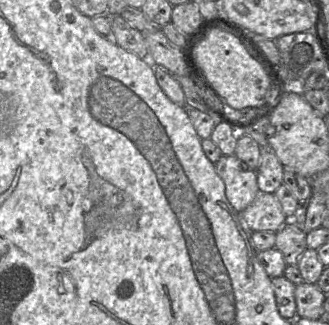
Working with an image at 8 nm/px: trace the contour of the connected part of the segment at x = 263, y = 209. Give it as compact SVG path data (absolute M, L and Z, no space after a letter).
M259 191L253 202L240 214L252 232L263 230L277 232L288 221L274 193Z

